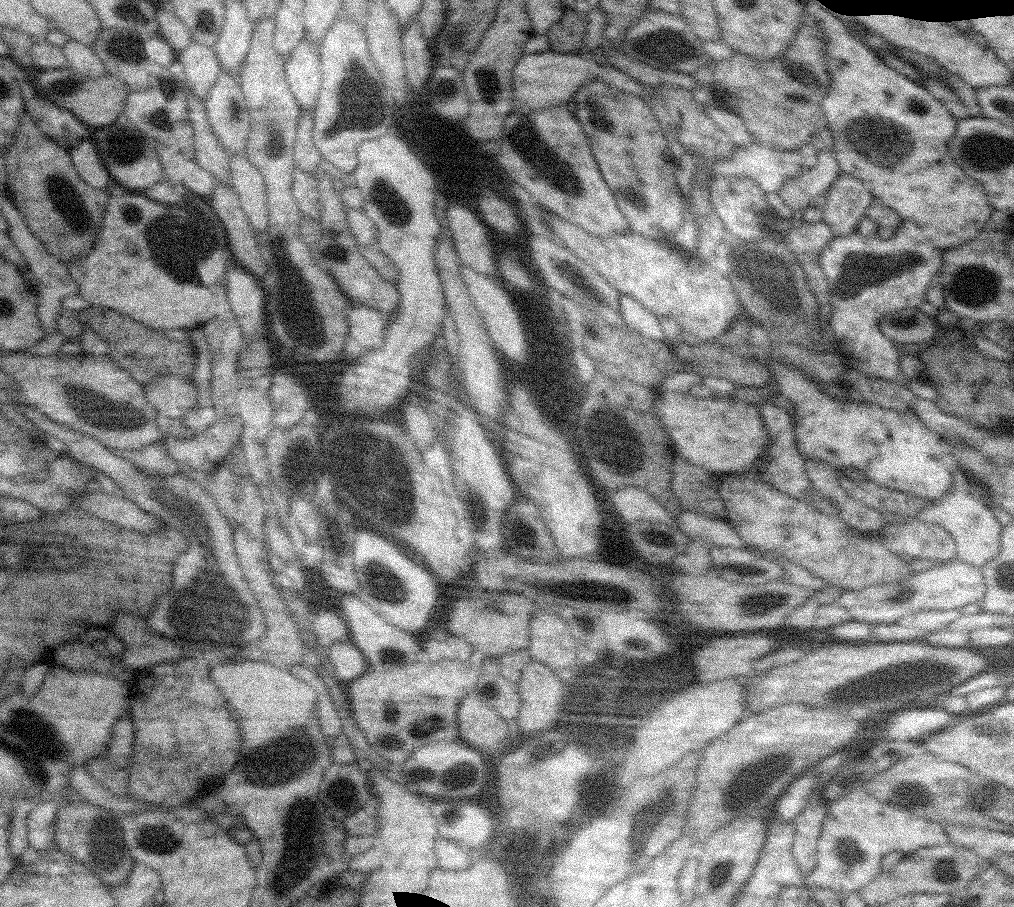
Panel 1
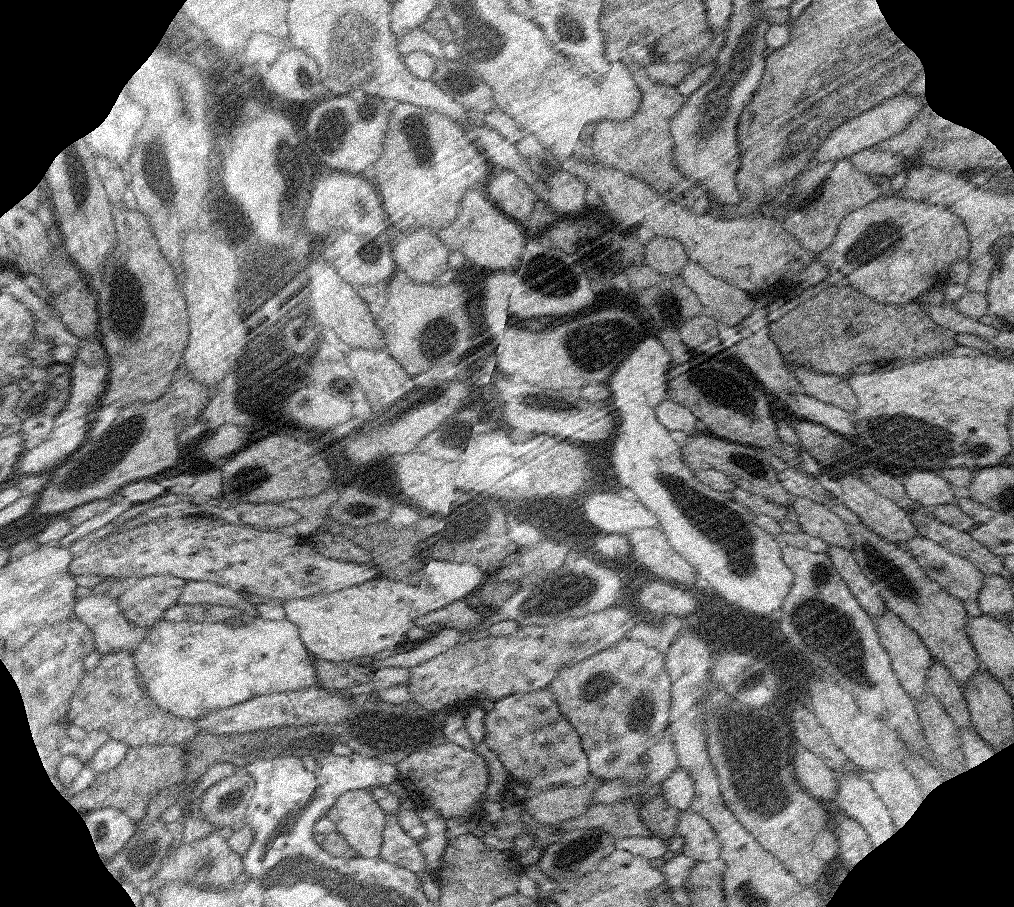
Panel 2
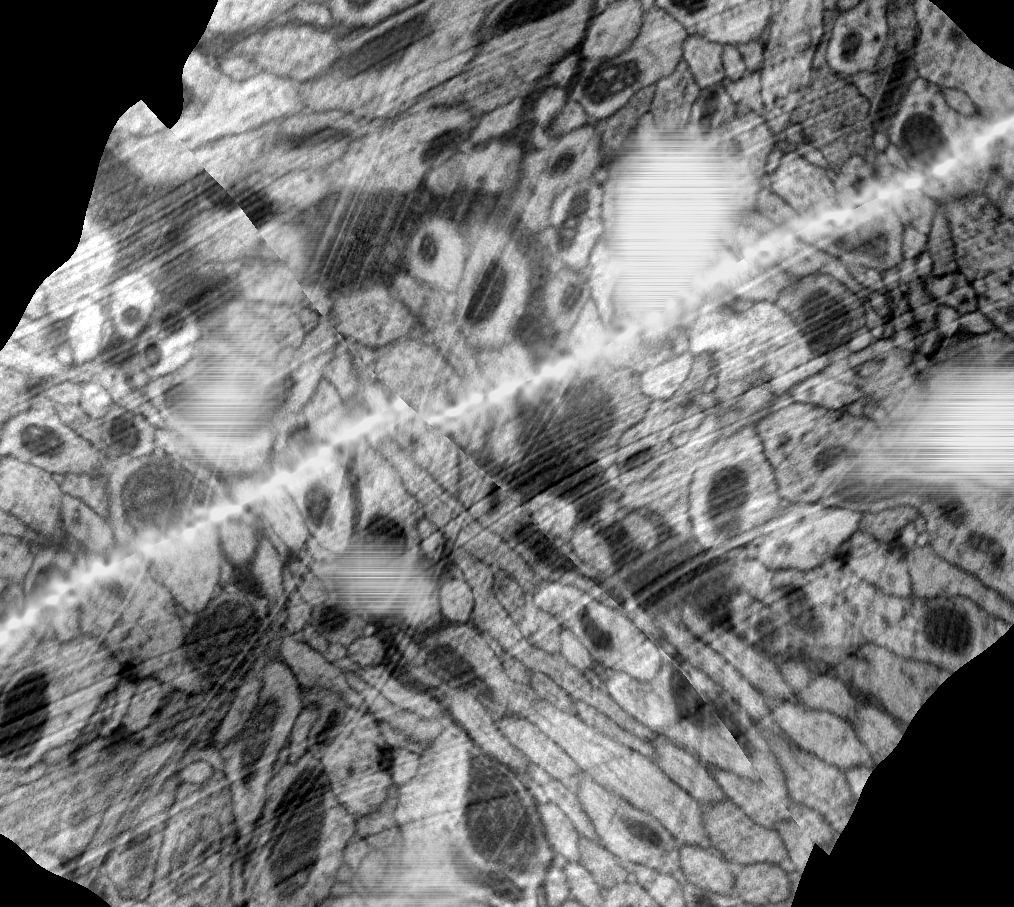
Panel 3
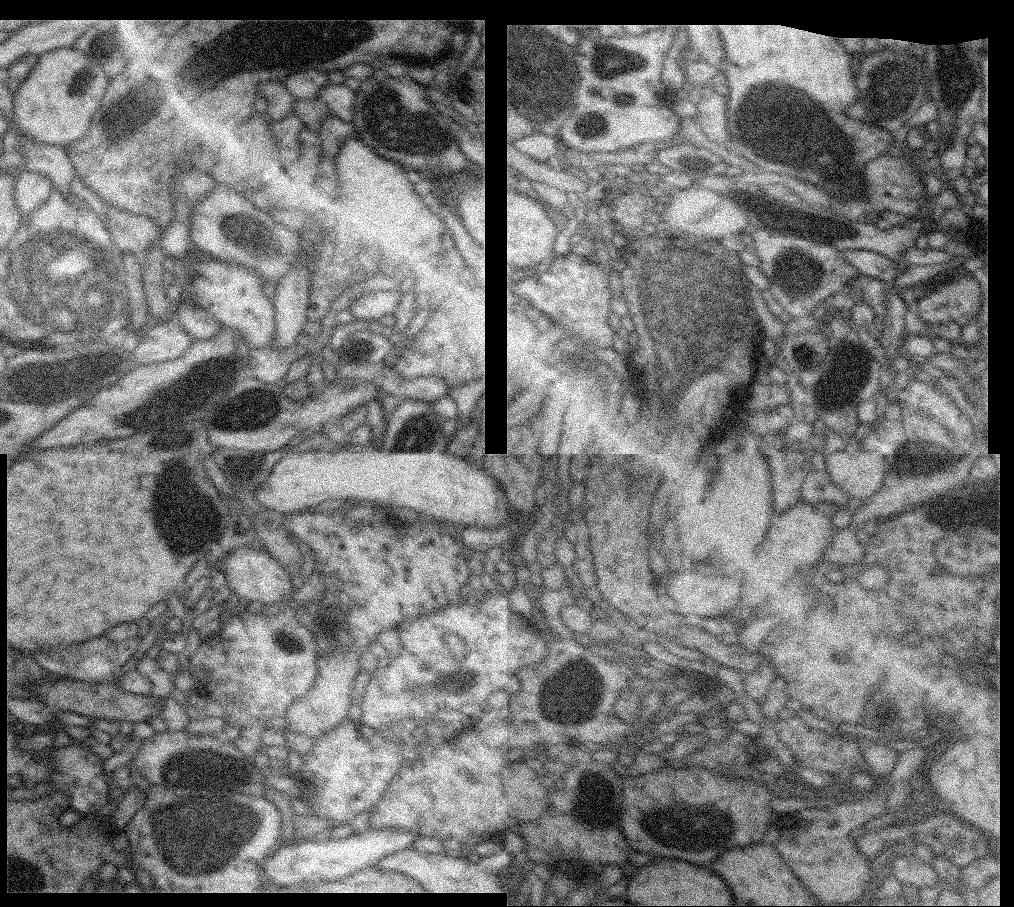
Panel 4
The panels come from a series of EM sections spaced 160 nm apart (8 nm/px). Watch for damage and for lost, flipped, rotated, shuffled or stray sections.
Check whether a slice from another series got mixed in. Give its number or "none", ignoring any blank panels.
4

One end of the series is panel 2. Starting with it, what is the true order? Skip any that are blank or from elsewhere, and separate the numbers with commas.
2, 1, 3

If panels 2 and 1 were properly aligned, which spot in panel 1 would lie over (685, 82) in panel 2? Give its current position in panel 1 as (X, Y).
(198, 665)

